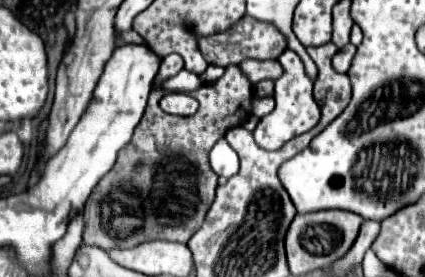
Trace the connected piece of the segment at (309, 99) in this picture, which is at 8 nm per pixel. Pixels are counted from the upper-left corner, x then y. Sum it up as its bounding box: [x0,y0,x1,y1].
[253,50,319,150]

